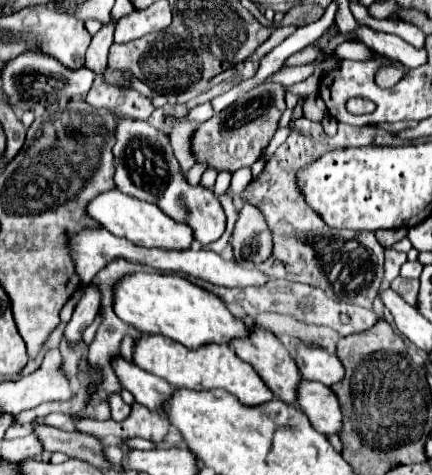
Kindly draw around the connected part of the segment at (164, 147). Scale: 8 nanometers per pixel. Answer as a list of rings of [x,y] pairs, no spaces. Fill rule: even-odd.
[[[118,117],[116,127],[116,145],[114,145],[114,163],[116,163],[116,187],[126,195],[156,203],[172,219],[186,223],[194,229],[194,239],[202,245],[208,245],[222,237],[226,229],[226,215],[218,199],[212,195],[212,189],[200,185],[192,187],[186,183],[180,173],[180,165],[172,153],[170,141],[164,133],[156,131],[146,121],[134,121]]]

